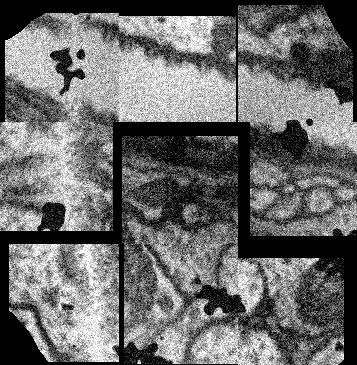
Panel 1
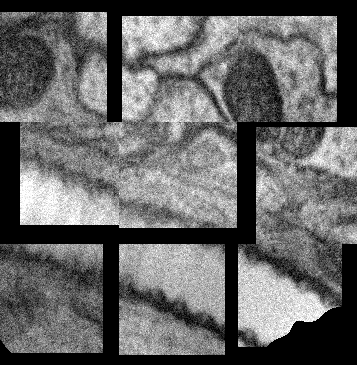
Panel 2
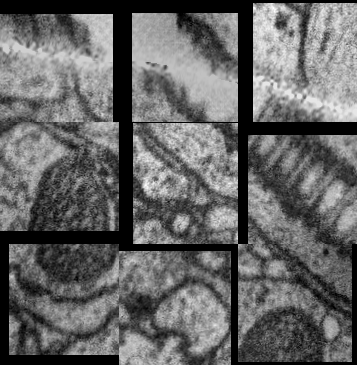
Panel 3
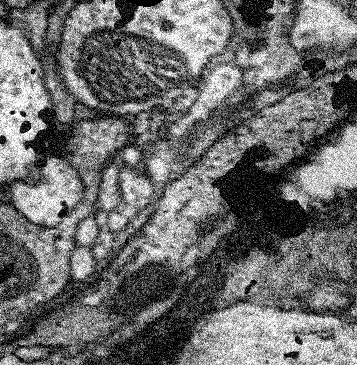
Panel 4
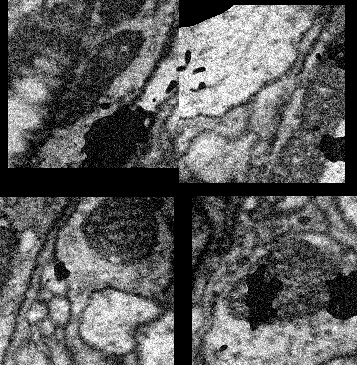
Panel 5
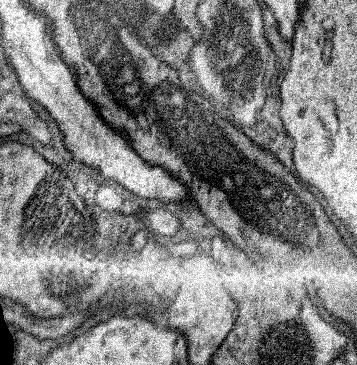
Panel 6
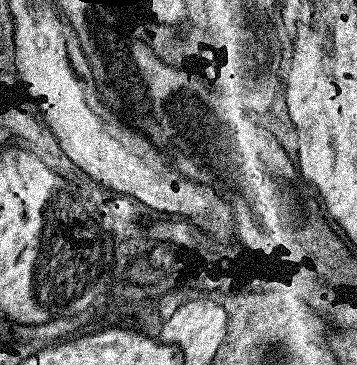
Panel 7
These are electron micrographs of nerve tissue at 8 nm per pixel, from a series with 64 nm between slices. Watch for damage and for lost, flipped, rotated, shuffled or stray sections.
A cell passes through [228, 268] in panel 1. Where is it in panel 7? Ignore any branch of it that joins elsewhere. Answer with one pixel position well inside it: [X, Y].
[199, 328]

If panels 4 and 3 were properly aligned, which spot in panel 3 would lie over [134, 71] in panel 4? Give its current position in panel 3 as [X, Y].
[71, 218]

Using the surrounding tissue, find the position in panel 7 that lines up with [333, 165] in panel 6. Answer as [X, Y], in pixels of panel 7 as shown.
[334, 155]

